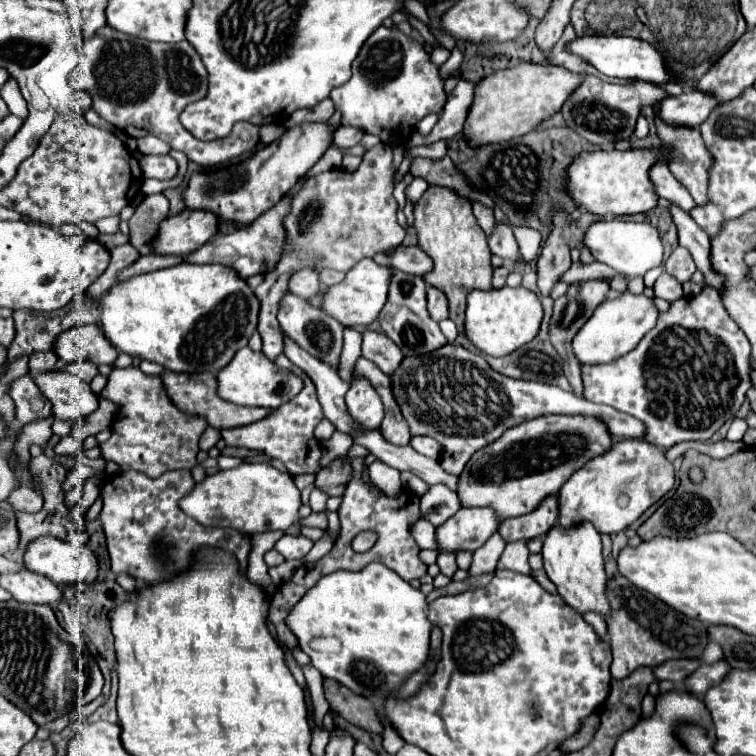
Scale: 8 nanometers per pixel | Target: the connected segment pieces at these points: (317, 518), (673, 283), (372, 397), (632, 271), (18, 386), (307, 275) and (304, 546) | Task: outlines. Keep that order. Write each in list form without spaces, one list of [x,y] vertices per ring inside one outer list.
[[[312,512],[310,516],[300,520],[300,526],[312,526],[312,528],[320,528],[326,530],[328,528],[328,518],[324,512]]]
[[[662,272],[662,276],[656,280],[654,292],[656,292],[658,298],[664,298],[664,300],[668,300],[668,302],[678,300],[678,298],[684,296],[682,284],[680,284],[678,280],[674,280],[674,278],[672,278],[670,274],[666,274],[666,272]]]
[[[362,376],[354,378],[350,384],[350,390],[346,394],[346,406],[350,414],[360,422],[362,428],[378,428],[384,416],[382,398],[372,388],[368,380],[362,380]]]
[[[598,220],[588,228],[584,244],[590,248],[592,256],[598,262],[608,264],[624,276],[644,276],[646,270],[662,264],[662,242],[658,230],[644,222],[626,222],[626,220]]]
[[[24,374],[12,380],[8,394],[18,408],[18,424],[28,424],[36,418],[44,418],[52,410],[50,400],[46,400],[46,396],[42,396],[40,388],[34,384],[32,374]]]
[[[302,268],[298,272],[294,272],[294,276],[290,278],[288,282],[288,288],[292,294],[300,296],[300,298],[310,298],[318,292],[320,288],[320,282],[318,282],[318,274],[314,270],[308,270],[308,268]]]
[[[282,536],[276,546],[274,546],[286,560],[300,560],[304,558],[310,548],[312,548],[312,540],[308,540],[306,536]]]

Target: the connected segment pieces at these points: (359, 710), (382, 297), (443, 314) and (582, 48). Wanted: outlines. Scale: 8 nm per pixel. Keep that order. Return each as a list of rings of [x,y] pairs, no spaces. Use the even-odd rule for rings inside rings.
[[[324,678],[324,694],[326,694],[326,700],[330,702],[330,708],[334,708],[338,712],[338,716],[344,718],[346,722],[350,722],[366,732],[372,732],[372,734],[384,732],[378,710],[364,696],[350,692],[350,688],[346,688],[330,678]]]
[[[364,258],[346,274],[346,278],[340,284],[330,286],[322,294],[322,310],[346,328],[368,326],[378,318],[378,314],[380,314],[380,310],[386,302],[388,280],[390,280],[390,270],[388,268],[378,266],[372,258]]]
[[[428,286],[428,312],[430,316],[440,322],[444,318],[448,318],[448,300],[446,294],[434,286]]]
[[[576,36],[572,42],[566,44],[566,52],[574,54],[588,64],[592,64],[598,72],[606,76],[616,76],[616,78],[636,78],[636,80],[646,80],[646,82],[672,82],[672,76],[668,74],[662,54],[650,46],[644,40],[638,38],[628,38],[628,36]]]

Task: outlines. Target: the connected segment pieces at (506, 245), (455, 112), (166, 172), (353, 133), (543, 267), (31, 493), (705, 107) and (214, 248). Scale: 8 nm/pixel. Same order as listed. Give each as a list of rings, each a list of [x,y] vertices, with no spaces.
[[[496,222],[494,224],[494,230],[488,236],[488,246],[490,246],[492,254],[504,258],[506,264],[512,264],[512,262],[516,262],[520,258],[514,232],[506,222]]]
[[[460,80],[458,86],[454,88],[454,92],[448,96],[448,102],[440,114],[440,120],[438,124],[432,128],[432,132],[422,138],[418,132],[414,132],[408,140],[408,146],[416,146],[416,144],[432,144],[440,138],[452,138],[456,136],[458,132],[464,130],[464,122],[466,122],[466,116],[470,112],[470,106],[474,102],[474,88],[476,84],[474,82],[468,82],[468,80]]]
[[[162,154],[162,156],[142,156],[140,158],[142,174],[146,178],[156,178],[156,180],[170,180],[176,176],[178,164],[172,156]]]
[[[340,126],[340,128],[334,132],[334,142],[336,142],[336,146],[340,146],[340,148],[350,148],[350,146],[356,146],[362,136],[364,136],[364,132],[358,130],[358,128]]]
[[[554,212],[554,228],[544,242],[538,256],[538,288],[542,296],[550,296],[554,284],[570,268],[570,246],[564,240],[564,228],[570,224],[570,216],[564,212]]]
[[[18,486],[10,492],[8,502],[14,506],[14,510],[18,512],[38,512],[44,504],[44,498],[38,490],[34,490],[32,486]]]
[[[686,88],[680,96],[662,100],[660,116],[674,126],[698,128],[714,106],[718,106],[714,96],[706,96],[706,92],[696,92],[696,88]]]
[[[302,176],[296,182],[296,186],[278,204],[274,208],[270,208],[270,212],[264,212],[256,222],[252,222],[250,226],[240,228],[232,234],[212,238],[196,252],[184,256],[184,260],[192,262],[192,264],[224,264],[224,266],[236,268],[238,274],[244,278],[254,276],[254,274],[272,272],[272,268],[276,268],[278,258],[282,256],[282,248],[286,246],[286,228],[282,228],[282,216],[286,216],[286,212],[290,212],[290,196],[294,196],[298,190],[302,190],[304,184],[306,184],[306,176]]]

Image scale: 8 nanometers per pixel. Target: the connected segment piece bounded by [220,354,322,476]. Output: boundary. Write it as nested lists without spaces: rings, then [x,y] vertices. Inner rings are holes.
[[[284,354],[276,358],[276,364],[280,368],[286,368],[286,370],[294,372],[296,376],[300,376],[304,380],[302,392],[298,396],[294,396],[294,400],[286,402],[282,408],[276,408],[270,416],[258,420],[256,424],[246,424],[246,426],[230,428],[230,430],[220,430],[220,434],[222,434],[222,438],[226,440],[228,446],[244,446],[244,448],[250,448],[250,450],[262,450],[264,454],[282,460],[286,470],[292,476],[298,476],[298,474],[318,474],[320,468],[322,468],[320,466],[322,450],[320,450],[320,442],[316,442],[314,428],[322,420],[322,408],[320,408],[318,398],[314,394],[316,392],[314,384],[306,376],[306,372],[302,372],[298,366],[294,366]]]

